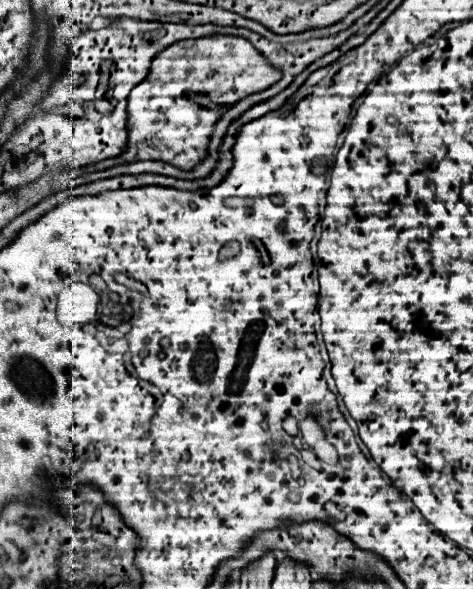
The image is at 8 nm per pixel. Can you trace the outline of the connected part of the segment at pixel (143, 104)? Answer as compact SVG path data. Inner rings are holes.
M206 36L198 40L182 40L168 46L152 60L150 74L144 82L140 82L128 98L128 130L130 142L128 148L112 160L104 160L96 170L106 170L116 164L128 164L138 160L160 160L172 164L180 170L192 170L208 156L208 144L214 132L214 124L222 118L222 114L242 100L248 94L262 92L280 80L282 72L268 64L268 60L244 38L236 36ZM210 96L210 102L198 102L196 98Z

